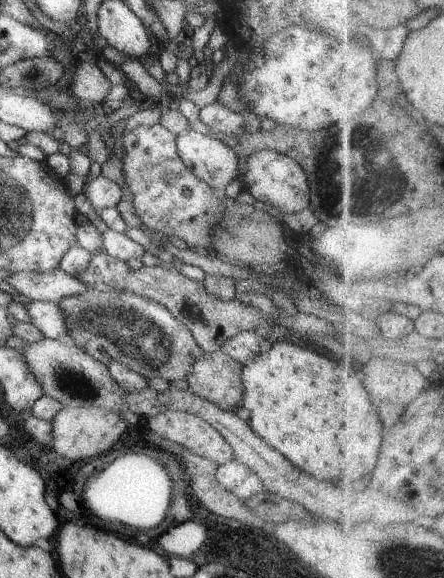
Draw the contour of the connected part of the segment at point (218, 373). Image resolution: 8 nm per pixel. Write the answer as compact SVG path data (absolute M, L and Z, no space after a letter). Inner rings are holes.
M223 352L204 354L192 366L192 371L187 375L188 390L201 398L214 402L223 410L240 410L244 397L244 384L242 370L244 365Z

